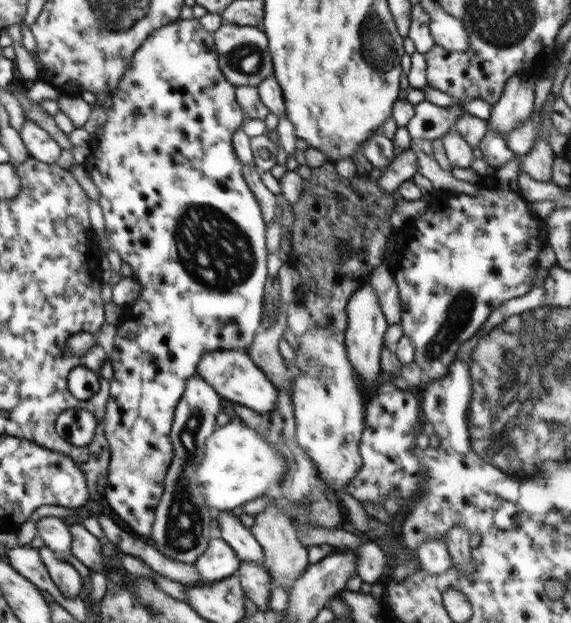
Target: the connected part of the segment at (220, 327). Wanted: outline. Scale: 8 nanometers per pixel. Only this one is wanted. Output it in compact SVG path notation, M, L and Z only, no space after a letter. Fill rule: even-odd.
M198 18L180 19L153 31L134 52L130 67L126 68L118 87L110 95L112 95L112 108L108 110L108 121L104 125L102 141L93 145L91 158L88 161L88 170L92 181L98 187L100 195L98 202L104 213L105 239L98 240L98 247L100 252L104 251L104 253L109 249L117 251L123 263L127 263L132 268L132 277L142 285L143 290L137 299L131 302L132 316L124 319L123 325L118 327L114 337L115 346L111 357L114 370L109 389L110 399L103 419L105 438L111 449L105 499L116 512L116 517L123 519L131 527L133 533L150 540L155 509L161 500L165 488L163 483L175 456L170 434L178 402L185 390L185 383L197 374L198 363L204 352L246 351L252 345L254 336L261 329L263 298L269 287L266 271L267 226L264 224L260 204L244 179L242 163L232 147L232 136L243 125L244 113L236 103L235 86L228 83L222 73L213 32L206 31Z

